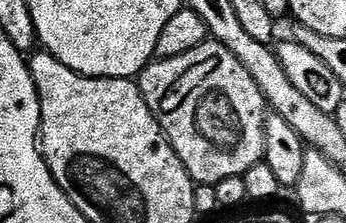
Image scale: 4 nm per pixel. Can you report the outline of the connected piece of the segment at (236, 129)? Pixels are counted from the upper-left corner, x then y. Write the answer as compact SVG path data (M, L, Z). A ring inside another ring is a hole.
M207 39L199 47L195 47L195 51L187 51L187 55L179 55L166 61L160 59L154 60L141 70L139 84L141 86L141 94L145 96L147 107L161 124L161 129L165 132L165 137L169 141L170 147L177 152L179 159L183 163L183 167L189 172L194 182L201 184L202 181L203 184L213 187L216 186L217 182L228 177L240 177L248 174L248 169L253 169L257 164L259 166L262 164L265 156L265 119L267 116L265 96L259 91L255 79L251 79L247 67L243 67L243 63L239 63L239 59L235 59L235 55L231 55L231 51L227 51L227 47L223 47L218 41Z

